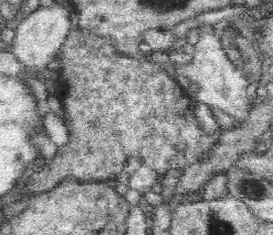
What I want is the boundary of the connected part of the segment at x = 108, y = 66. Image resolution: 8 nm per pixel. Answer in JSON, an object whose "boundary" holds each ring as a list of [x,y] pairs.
{"boundary":[[[75,26],[68,33],[66,40],[64,41],[61,49],[55,53],[57,59],[61,59],[61,64],[59,65],[59,72],[57,78],[55,79],[56,84],[56,95],[62,102],[66,116],[68,117],[68,126],[70,127],[69,141],[64,146],[59,146],[59,152],[56,153],[55,157],[52,157],[51,164],[47,168],[43,168],[41,171],[34,173],[28,180],[27,184],[24,186],[23,195],[27,193],[43,193],[46,191],[51,191],[55,186],[59,185],[59,182],[65,177],[74,177],[80,182],[115,182],[118,178],[122,177],[123,167],[127,163],[129,157],[138,157],[141,162],[143,162],[143,167],[153,168],[155,175],[157,175],[157,181],[162,183],[166,179],[166,173],[169,171],[183,171],[185,168],[190,168],[191,165],[209,163],[211,157],[214,156],[215,149],[218,145],[222,143],[222,133],[225,133],[225,129],[220,127],[219,133],[215,135],[206,135],[205,131],[201,129],[197,122],[197,117],[195,117],[195,106],[197,103],[189,97],[183,88],[179,85],[177,80],[173,80],[165,70],[161,68],[161,64],[152,63],[151,61],[141,61],[131,57],[130,53],[125,53],[124,48],[120,45],[114,43],[112,37],[103,37],[95,33],[87,33],[86,30],[80,29]]]}

